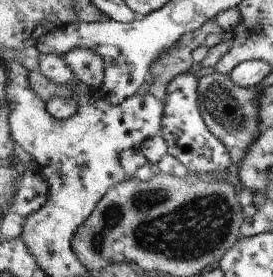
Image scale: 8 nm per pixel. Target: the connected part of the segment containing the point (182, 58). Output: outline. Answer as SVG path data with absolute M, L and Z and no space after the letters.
M208 20L197 30L183 34L167 54L153 62L149 83L145 91L151 92L163 102L167 102L167 86L179 73L187 72L193 64L193 52L205 43L209 34L223 33L216 20Z

